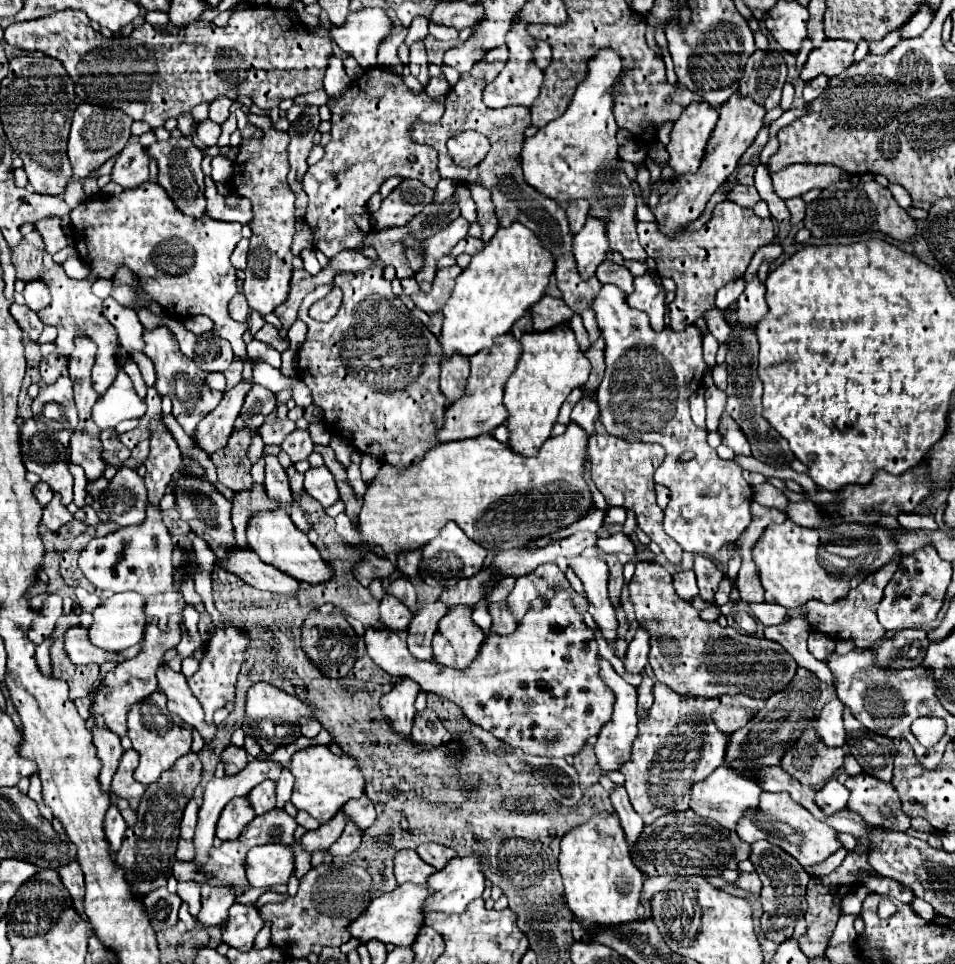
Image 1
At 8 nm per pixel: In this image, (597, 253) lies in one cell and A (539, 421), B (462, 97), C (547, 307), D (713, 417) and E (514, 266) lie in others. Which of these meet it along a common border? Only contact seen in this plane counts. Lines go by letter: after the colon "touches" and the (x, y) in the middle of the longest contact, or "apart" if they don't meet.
A: apart
B: touches (576, 263)
C: apart
D: apart
E: apart

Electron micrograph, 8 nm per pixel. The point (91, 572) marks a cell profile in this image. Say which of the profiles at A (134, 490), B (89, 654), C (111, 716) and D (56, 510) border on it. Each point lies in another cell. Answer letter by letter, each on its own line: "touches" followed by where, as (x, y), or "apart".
A: touches (138, 523)
B: apart
C: touches (167, 621)
D: apart

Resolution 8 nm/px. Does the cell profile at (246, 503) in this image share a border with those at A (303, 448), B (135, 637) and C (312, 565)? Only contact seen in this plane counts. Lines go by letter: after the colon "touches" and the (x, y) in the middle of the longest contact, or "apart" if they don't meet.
A: apart
B: apart
C: touches (252, 515)

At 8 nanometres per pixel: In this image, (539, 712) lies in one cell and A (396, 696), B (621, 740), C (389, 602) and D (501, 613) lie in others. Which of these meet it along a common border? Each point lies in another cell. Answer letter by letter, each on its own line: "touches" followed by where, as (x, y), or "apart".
A: touches (413, 680)
B: touches (612, 691)
C: touches (391, 630)
D: touches (505, 634)

